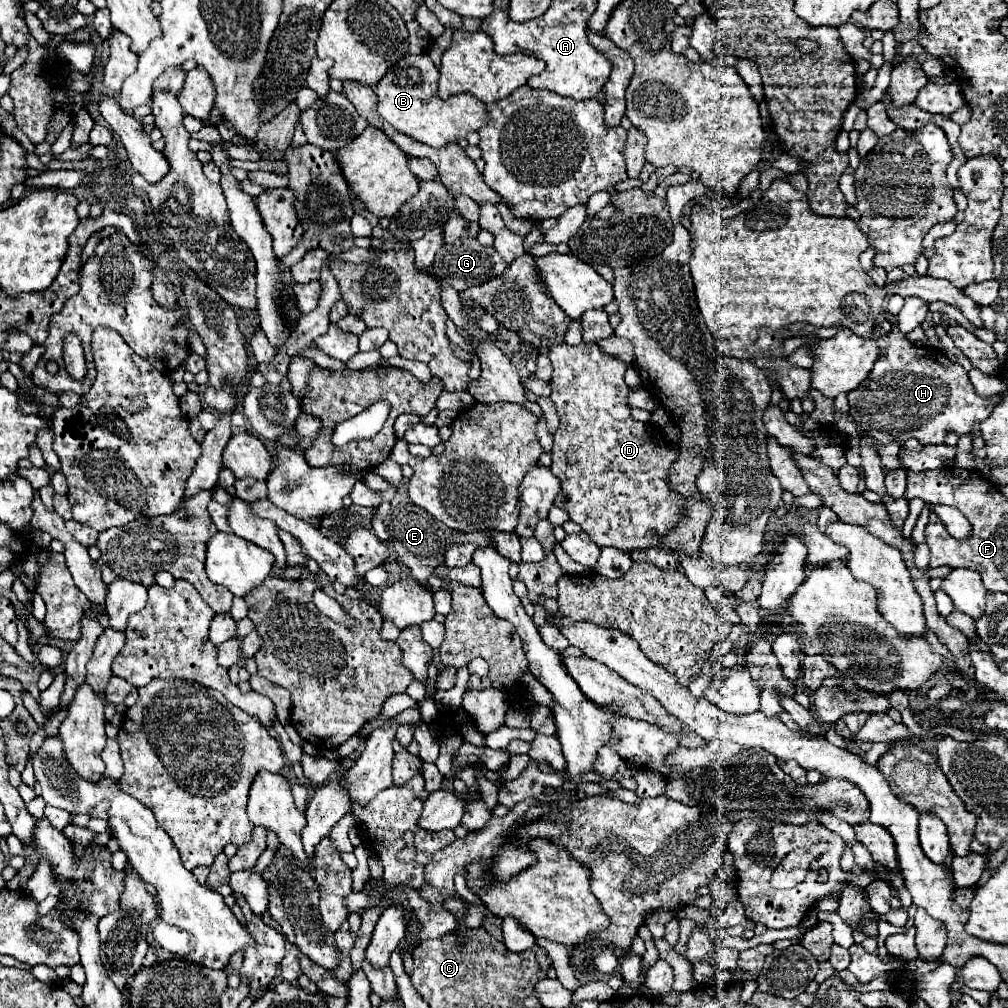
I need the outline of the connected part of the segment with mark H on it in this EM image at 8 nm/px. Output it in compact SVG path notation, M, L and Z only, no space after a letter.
M887 314L887 320L893 324L893 330L877 340L879 348L883 352L883 358L871 370L871 378L867 378L867 382L863 382L863 386L857 386L853 392L847 394L849 414L853 416L857 426L867 436L871 436L879 446L883 446L891 440L899 440L903 444L907 438L917 438L921 444L943 444L949 432L955 432L957 436L971 434L977 424L981 424L985 418L989 418L993 408L1001 402L1003 394L995 394L989 398L979 396L975 392L973 384L969 382L967 370L961 364L951 362L943 354L943 350L911 344L907 340L907 336L897 330L895 318L891 318Z

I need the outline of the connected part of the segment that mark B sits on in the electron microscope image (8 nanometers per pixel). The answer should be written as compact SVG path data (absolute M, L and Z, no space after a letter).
M427 54L407 56L405 68L391 68L387 76L375 86L375 94L379 98L377 110L379 114L399 132L427 144L433 148L449 146L459 138L467 138L471 132L479 132L489 122L487 106L468 93L460 93L449 97L449 100L439 98L437 82L439 82L439 68L431 62Z

